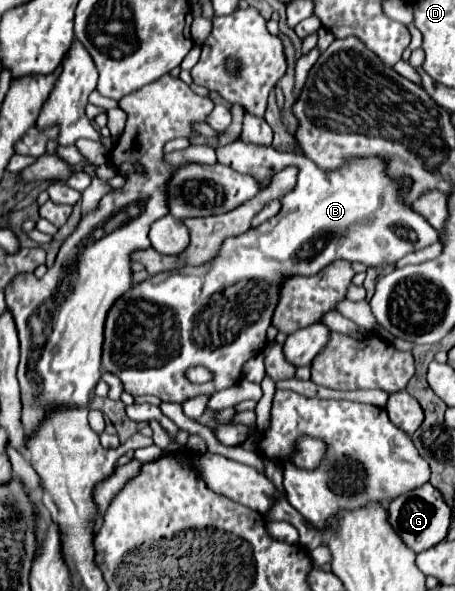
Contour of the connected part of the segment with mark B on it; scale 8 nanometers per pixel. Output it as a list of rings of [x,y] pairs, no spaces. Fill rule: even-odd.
[[[242,141],[216,149],[216,155],[220,163],[230,163],[230,167],[238,173],[260,179],[262,187],[268,187],[276,171],[282,171],[282,167],[298,167],[296,187],[290,195],[282,195],[282,209],[276,217],[238,237],[228,237],[218,255],[208,263],[152,275],[146,281],[132,285],[132,289],[128,289],[128,293],[112,305],[104,327],[102,367],[104,371],[116,375],[122,381],[124,391],[132,397],[156,395],[162,401],[184,403],[192,397],[212,395],[220,389],[236,385],[242,379],[244,363],[256,349],[260,351],[266,347],[266,331],[272,325],[272,315],[280,299],[280,287],[286,279],[296,275],[316,275],[322,267],[336,259],[346,259],[350,263],[360,261],[366,267],[378,267],[382,263],[394,265],[410,251],[424,249],[439,240],[439,232],[422,215],[402,203],[400,187],[384,173],[384,163],[380,159],[352,159],[340,171],[322,171],[304,155],[278,153],[272,147],[254,147]],[[192,367],[206,367],[212,373],[212,381],[204,385],[180,381],[180,375]]]

